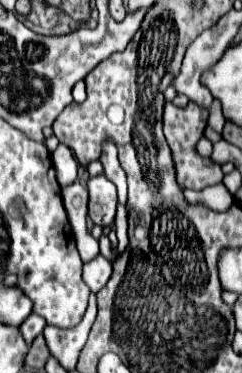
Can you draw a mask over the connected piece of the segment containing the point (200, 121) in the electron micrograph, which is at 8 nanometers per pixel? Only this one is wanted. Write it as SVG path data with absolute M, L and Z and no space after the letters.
M189 101L185 107L175 107L175 105L167 103L165 111L163 111L163 131L165 131L167 143L173 153L177 183L181 187L195 189L195 191L201 191L209 185L221 183L221 179L223 179L221 165L217 165L211 157L203 157L197 153L197 141L203 137L203 131L207 127L207 117L209 117L209 111L195 105L193 101Z

